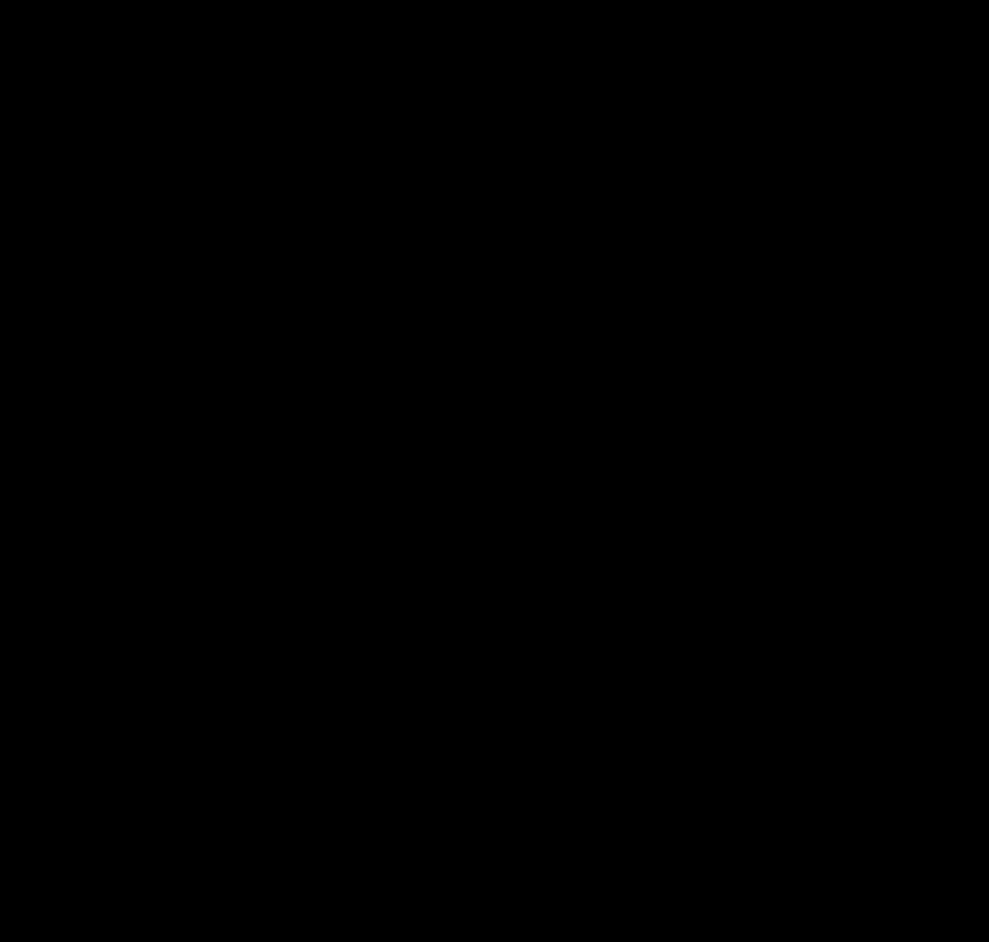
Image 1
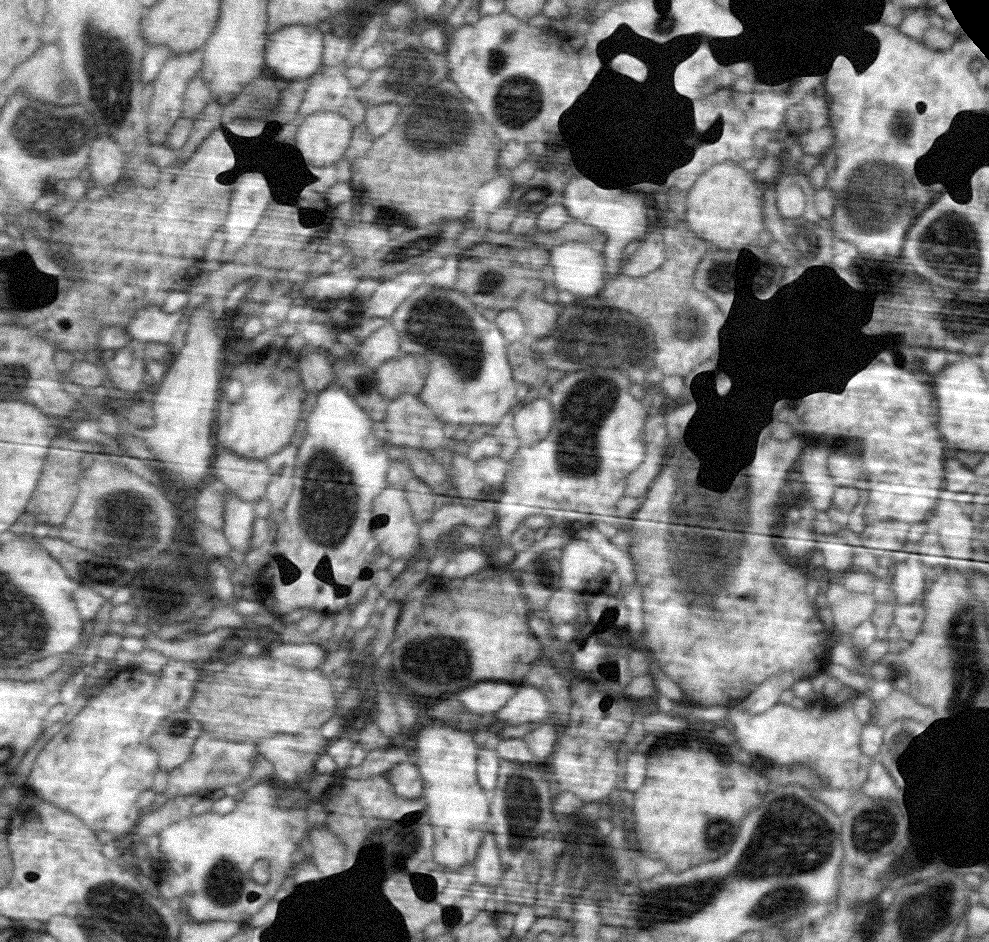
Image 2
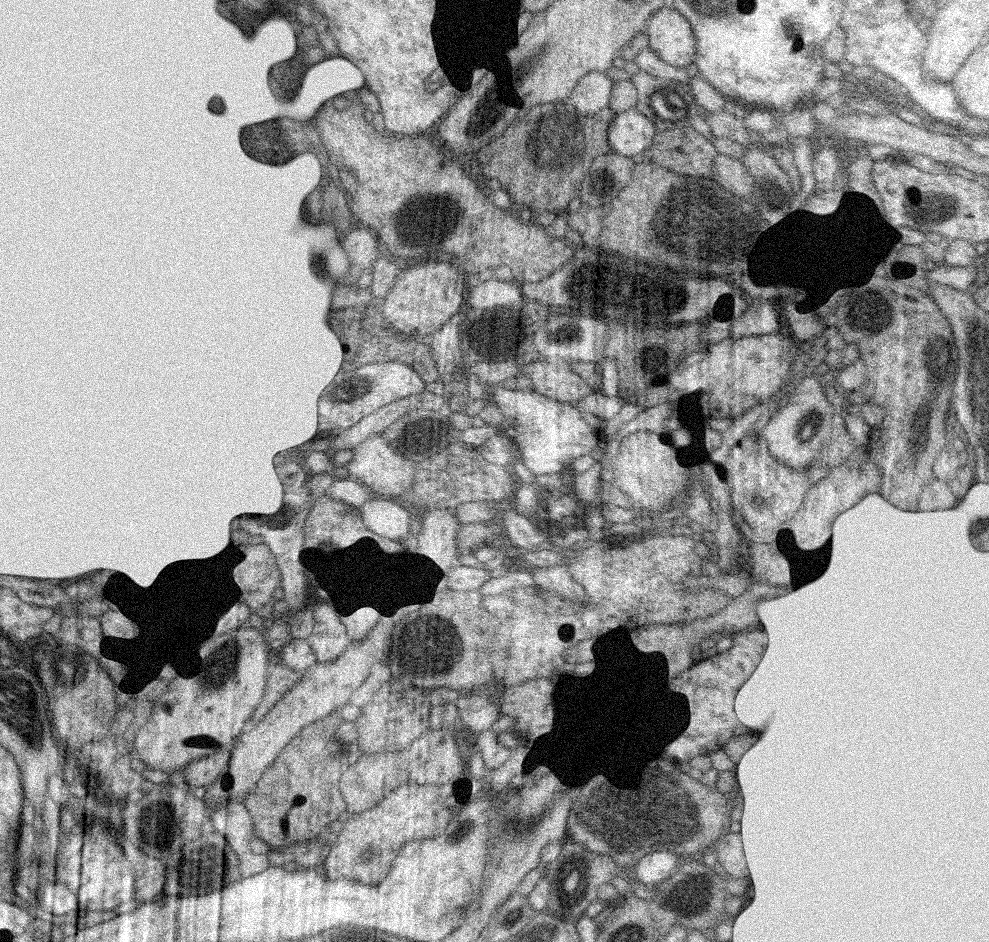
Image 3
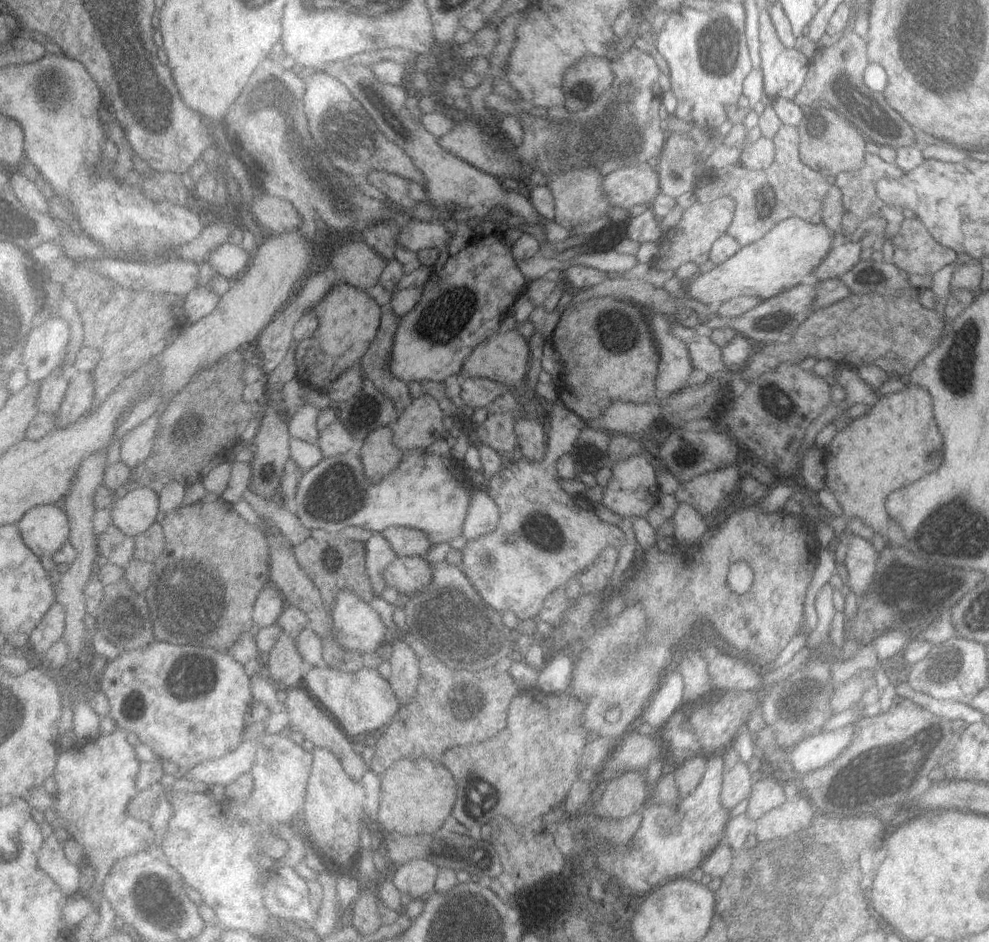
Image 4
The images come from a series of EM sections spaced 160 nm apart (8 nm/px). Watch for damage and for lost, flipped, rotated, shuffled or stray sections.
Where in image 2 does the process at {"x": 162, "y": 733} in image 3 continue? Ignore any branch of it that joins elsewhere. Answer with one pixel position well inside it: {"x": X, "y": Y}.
{"x": 456, "y": 803}

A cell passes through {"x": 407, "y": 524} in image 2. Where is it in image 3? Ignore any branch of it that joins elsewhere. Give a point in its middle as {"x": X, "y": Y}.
{"x": 388, "y": 472}

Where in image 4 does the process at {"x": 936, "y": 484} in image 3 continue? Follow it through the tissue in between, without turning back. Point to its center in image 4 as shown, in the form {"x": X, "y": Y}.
{"x": 418, "y": 879}

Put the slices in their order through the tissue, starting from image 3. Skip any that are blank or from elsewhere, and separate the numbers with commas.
3, 4, 2

